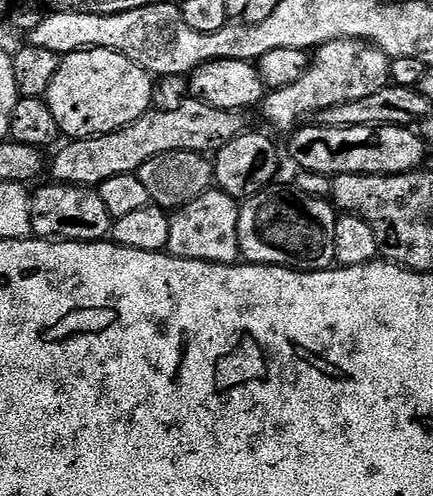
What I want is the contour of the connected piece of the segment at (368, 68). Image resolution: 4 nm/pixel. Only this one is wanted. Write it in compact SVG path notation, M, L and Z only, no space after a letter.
M339 37L315 50L308 70L298 83L271 90L262 102L262 109L268 112L268 121L274 128L292 131L330 107L338 107L354 99L366 99L366 95L382 91L390 84L391 76L392 62L377 45Z

